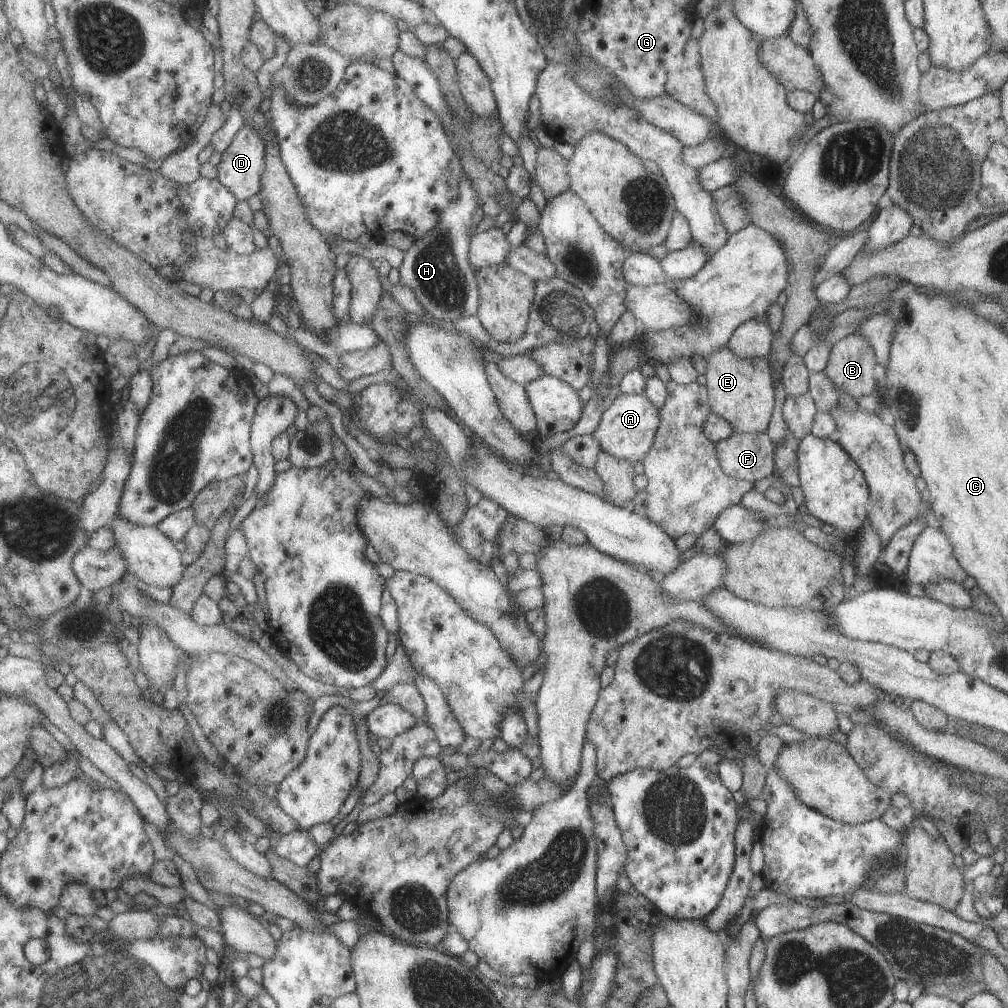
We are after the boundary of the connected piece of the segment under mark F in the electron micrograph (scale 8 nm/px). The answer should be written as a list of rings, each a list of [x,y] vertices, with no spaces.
[[[733,433],[714,445],[718,463],[731,478],[756,483],[775,472],[775,448],[766,433]]]

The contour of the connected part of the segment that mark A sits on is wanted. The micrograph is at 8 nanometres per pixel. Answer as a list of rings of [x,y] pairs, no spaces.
[[[619,392],[611,402],[607,403],[591,436],[603,452],[613,458],[628,460],[634,464],[637,460],[642,460],[654,441],[654,434],[660,421],[658,410],[644,395],[626,395]]]

